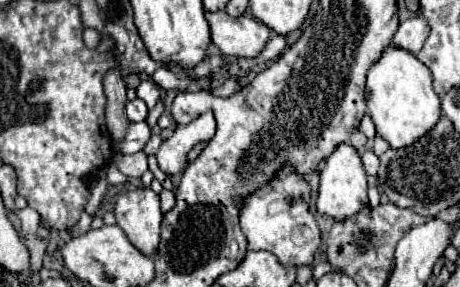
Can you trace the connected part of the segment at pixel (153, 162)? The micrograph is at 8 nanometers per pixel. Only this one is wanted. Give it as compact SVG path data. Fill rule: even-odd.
M153 154L149 156L149 170L151 170L151 172L153 172L153 176L161 182L161 186L163 186L163 188L167 188L167 190L171 190L171 188L173 188L171 178L169 178L169 176L167 176L159 166L157 166L157 158L155 158Z

